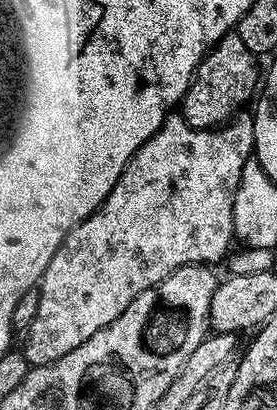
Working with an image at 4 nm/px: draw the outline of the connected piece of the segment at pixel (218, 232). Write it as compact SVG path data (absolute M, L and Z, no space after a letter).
M248 111L237 113L218 129L191 129L179 115L166 118L162 127L158 127L158 131L138 147L130 163L126 163L110 195L106 195L104 202L83 223L68 232L54 259L50 259L38 286L38 315L34 315L34 323L26 330L28 338L22 346L29 366L49 365L62 359L62 355L70 355L70 351L86 343L90 335L114 323L142 291L162 283L174 271L187 265L212 267L215 261L223 262L234 245L234 195L242 167L246 167L253 156L253 143L254 123Z

